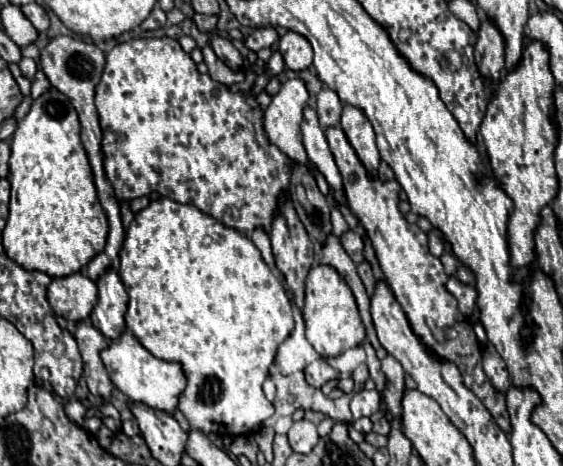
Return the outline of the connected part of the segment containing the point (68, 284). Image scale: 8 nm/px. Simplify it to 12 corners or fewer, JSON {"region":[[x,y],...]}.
{"region":[[84,273],[52,279],[46,297],[56,315],[82,321],[98,289]]}

